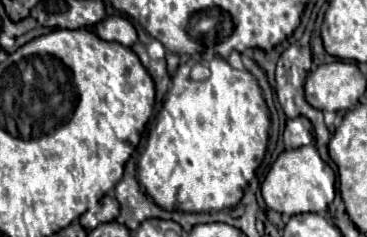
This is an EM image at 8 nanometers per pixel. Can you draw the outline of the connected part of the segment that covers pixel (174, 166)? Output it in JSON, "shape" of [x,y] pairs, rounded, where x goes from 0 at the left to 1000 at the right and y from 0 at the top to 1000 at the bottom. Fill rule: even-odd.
{"shape":[[[597,236],[575,253],[575,329],[569,287],[542,262],[520,287],[520,329],[499,278],[482,287],[460,405],[379,667],[373,759],[450,886],[569,895],[635,878],[662,835],[728,633],[728,439],[700,338],[673,295],[629,287]]]}

